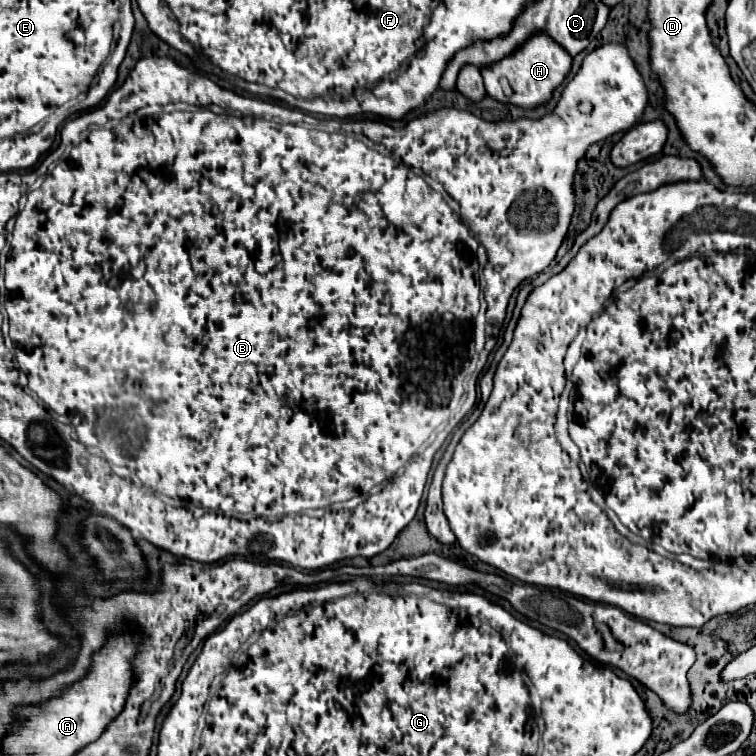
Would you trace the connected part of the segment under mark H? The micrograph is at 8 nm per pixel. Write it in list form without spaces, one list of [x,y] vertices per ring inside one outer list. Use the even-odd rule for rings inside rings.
[[[541,34],[541,38],[531,38],[529,42],[525,42],[525,46],[521,46],[521,50],[513,54],[513,58],[505,58],[505,62],[497,62],[497,66],[489,66],[489,70],[481,70],[481,74],[485,80],[485,90],[491,98],[503,104],[513,104],[529,110],[547,104],[553,96],[553,90],[565,80],[569,70],[571,70],[569,54],[565,54],[565,50],[557,46],[557,42],[551,42],[551,38],[545,38],[545,34]],[[499,78],[509,80],[513,88],[511,98],[505,98]]]

